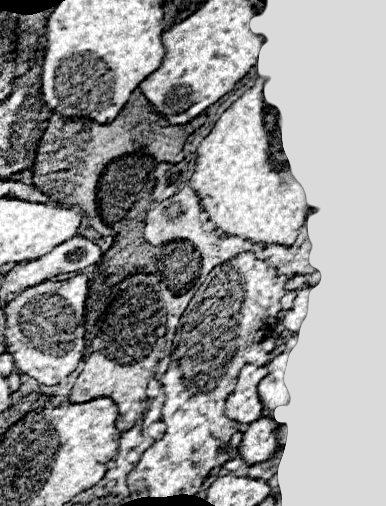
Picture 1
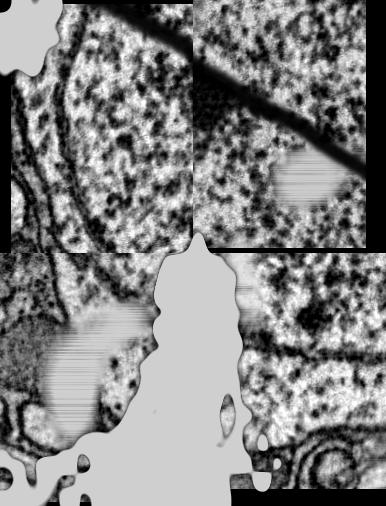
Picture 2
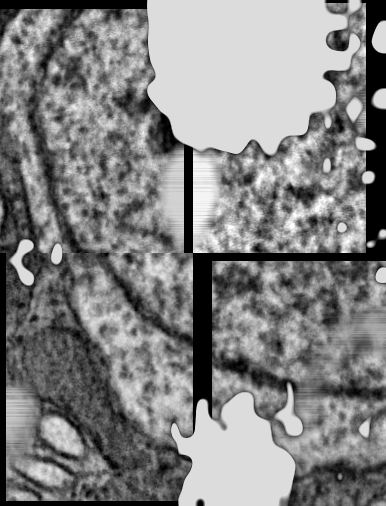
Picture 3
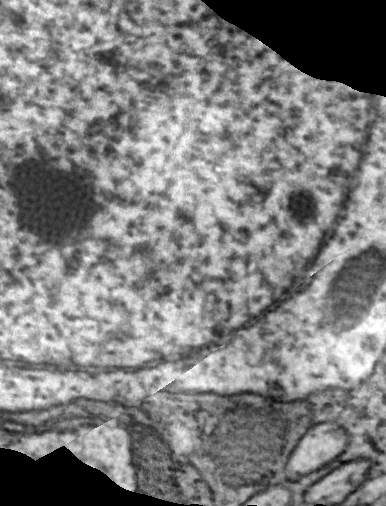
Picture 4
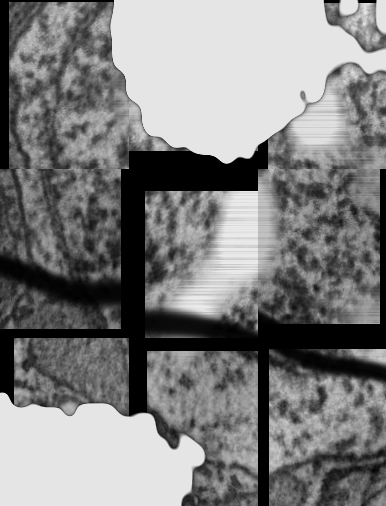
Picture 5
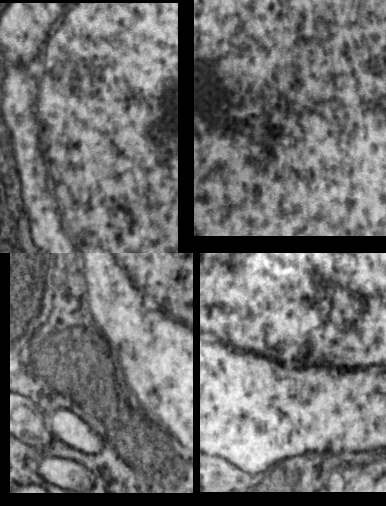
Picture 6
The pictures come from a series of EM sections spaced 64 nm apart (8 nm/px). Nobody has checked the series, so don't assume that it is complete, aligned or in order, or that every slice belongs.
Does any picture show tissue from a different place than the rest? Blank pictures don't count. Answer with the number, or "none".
1

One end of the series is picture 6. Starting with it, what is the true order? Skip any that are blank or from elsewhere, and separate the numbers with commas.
6, 5, 3, 2, 4

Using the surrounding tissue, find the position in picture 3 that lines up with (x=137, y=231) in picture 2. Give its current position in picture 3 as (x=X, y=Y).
(x=112, y=244)

